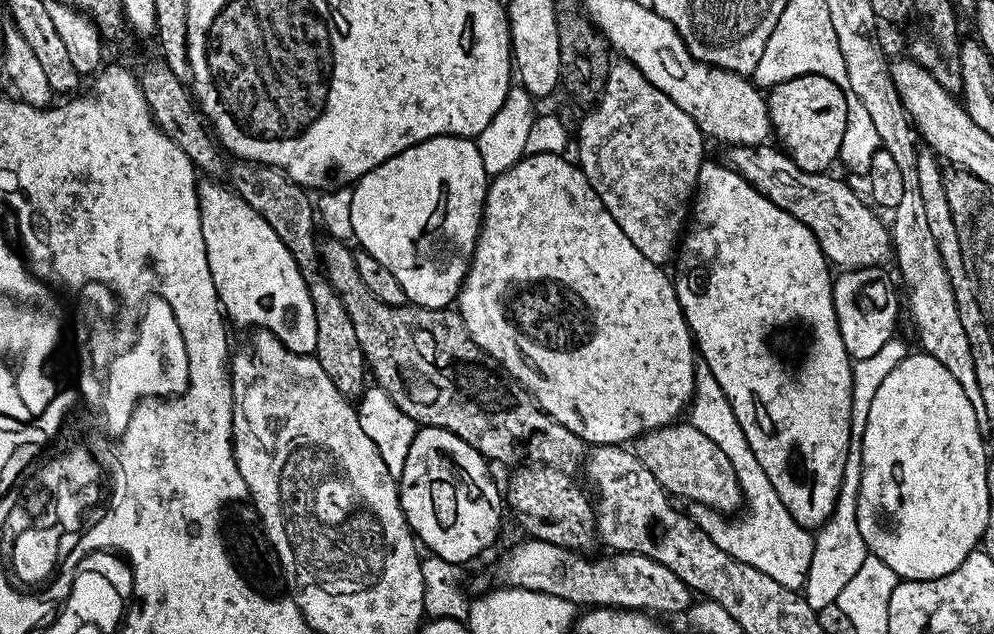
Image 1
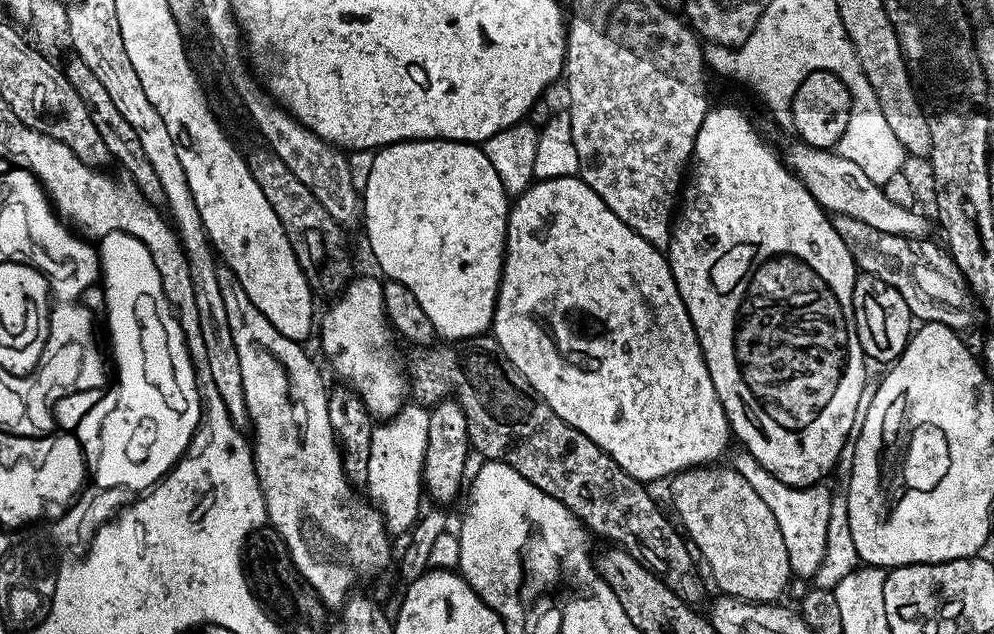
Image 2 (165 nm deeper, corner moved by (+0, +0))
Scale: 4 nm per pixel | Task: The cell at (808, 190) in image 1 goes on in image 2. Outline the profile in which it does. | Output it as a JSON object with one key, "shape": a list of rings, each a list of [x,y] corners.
{"shape":[[[836,214],[831,221],[834,230],[838,230],[838,238],[846,242],[846,250],[850,250],[857,269],[861,273],[874,274],[882,278],[882,282],[894,286],[894,290],[906,298],[906,306],[917,321],[965,330],[975,322],[976,316],[978,320],[978,305],[962,278],[962,270],[958,270],[947,251],[941,245],[939,248],[932,238],[888,234],[849,216]]]}

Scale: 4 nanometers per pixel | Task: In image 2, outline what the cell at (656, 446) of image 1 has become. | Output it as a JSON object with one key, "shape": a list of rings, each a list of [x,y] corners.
{"shape":[[[701,466],[688,468],[678,472],[667,481],[668,492],[672,495],[672,504],[680,515],[679,523],[684,523],[683,531],[690,541],[691,547],[708,563],[712,571],[712,580],[720,587],[719,591],[735,600],[749,600],[755,604],[770,604],[781,599],[780,595],[788,588],[788,580],[793,579],[790,566],[790,554],[786,554],[786,541],[782,539],[782,530],[778,530],[778,522],[774,514],[770,514],[770,506],[758,498],[754,486],[742,478],[735,468],[725,466]]]}

